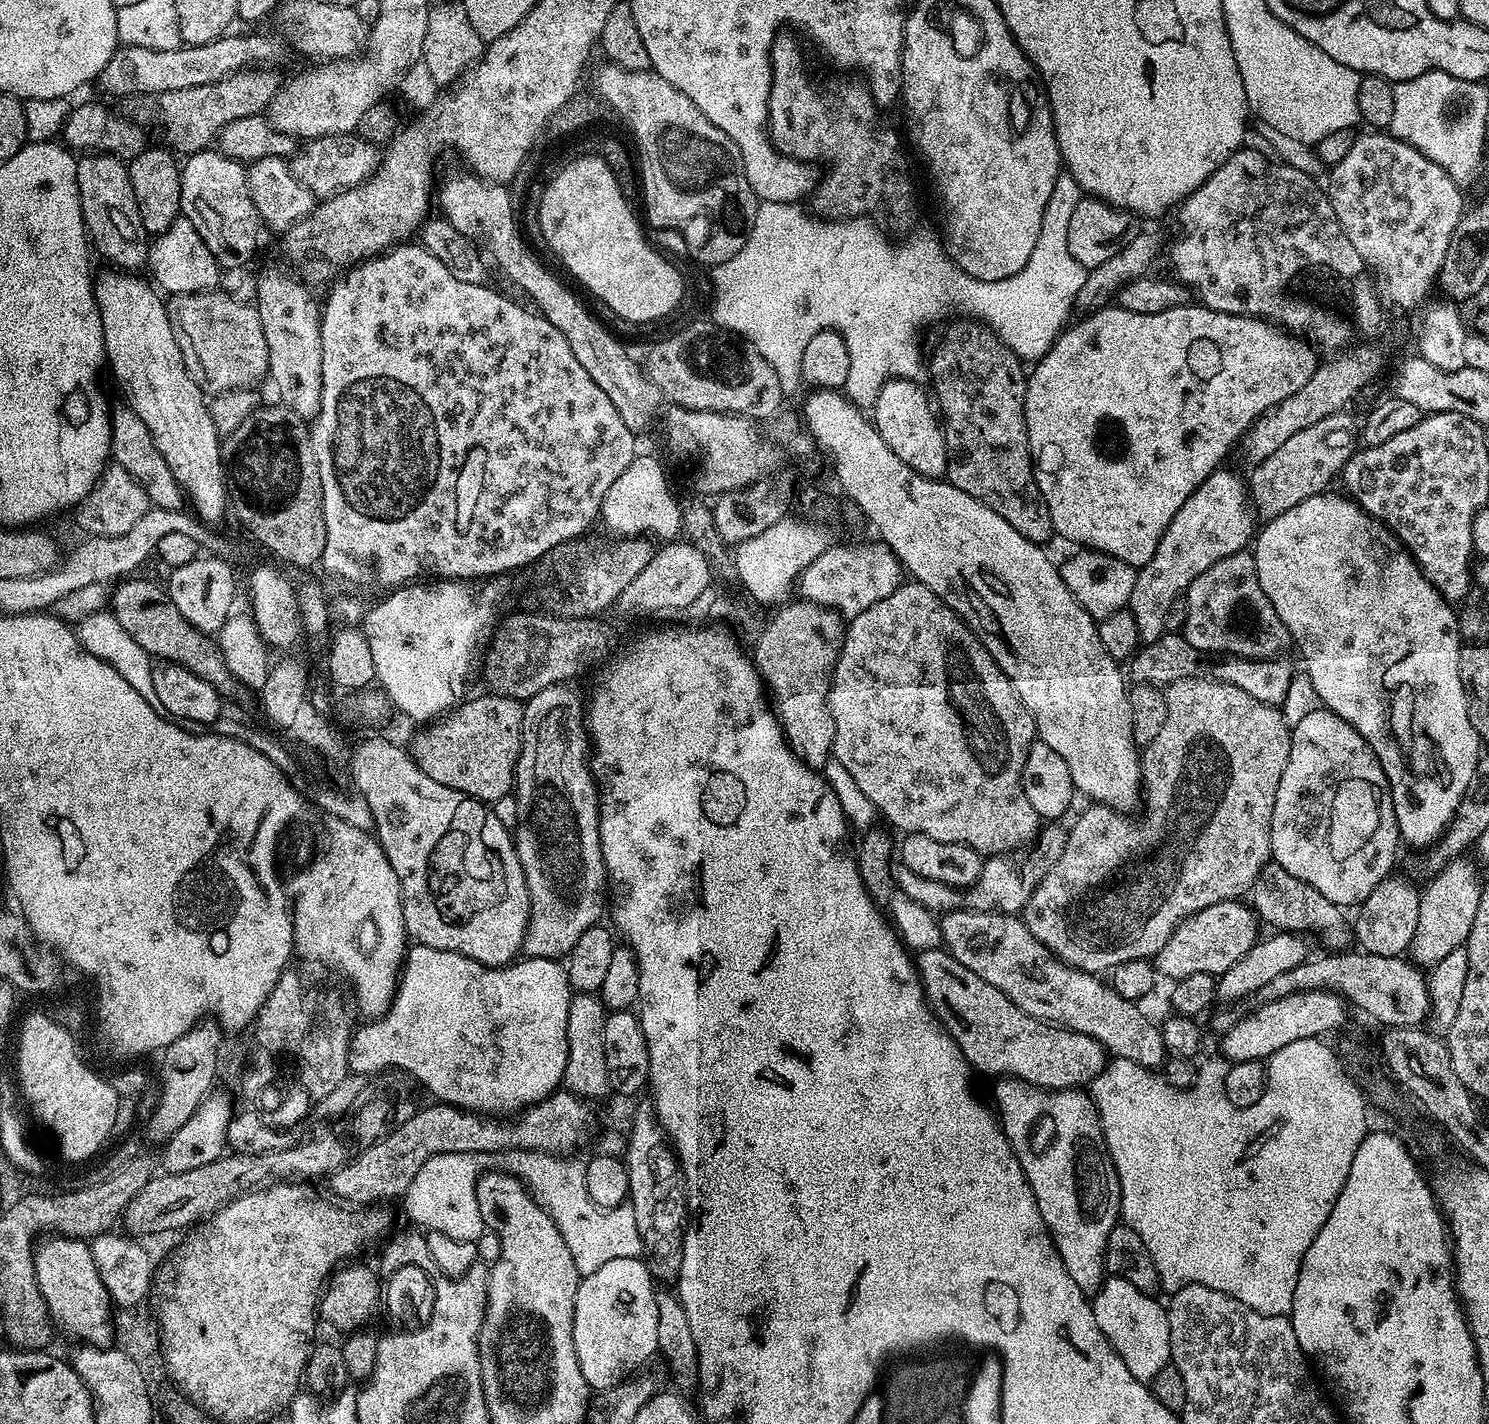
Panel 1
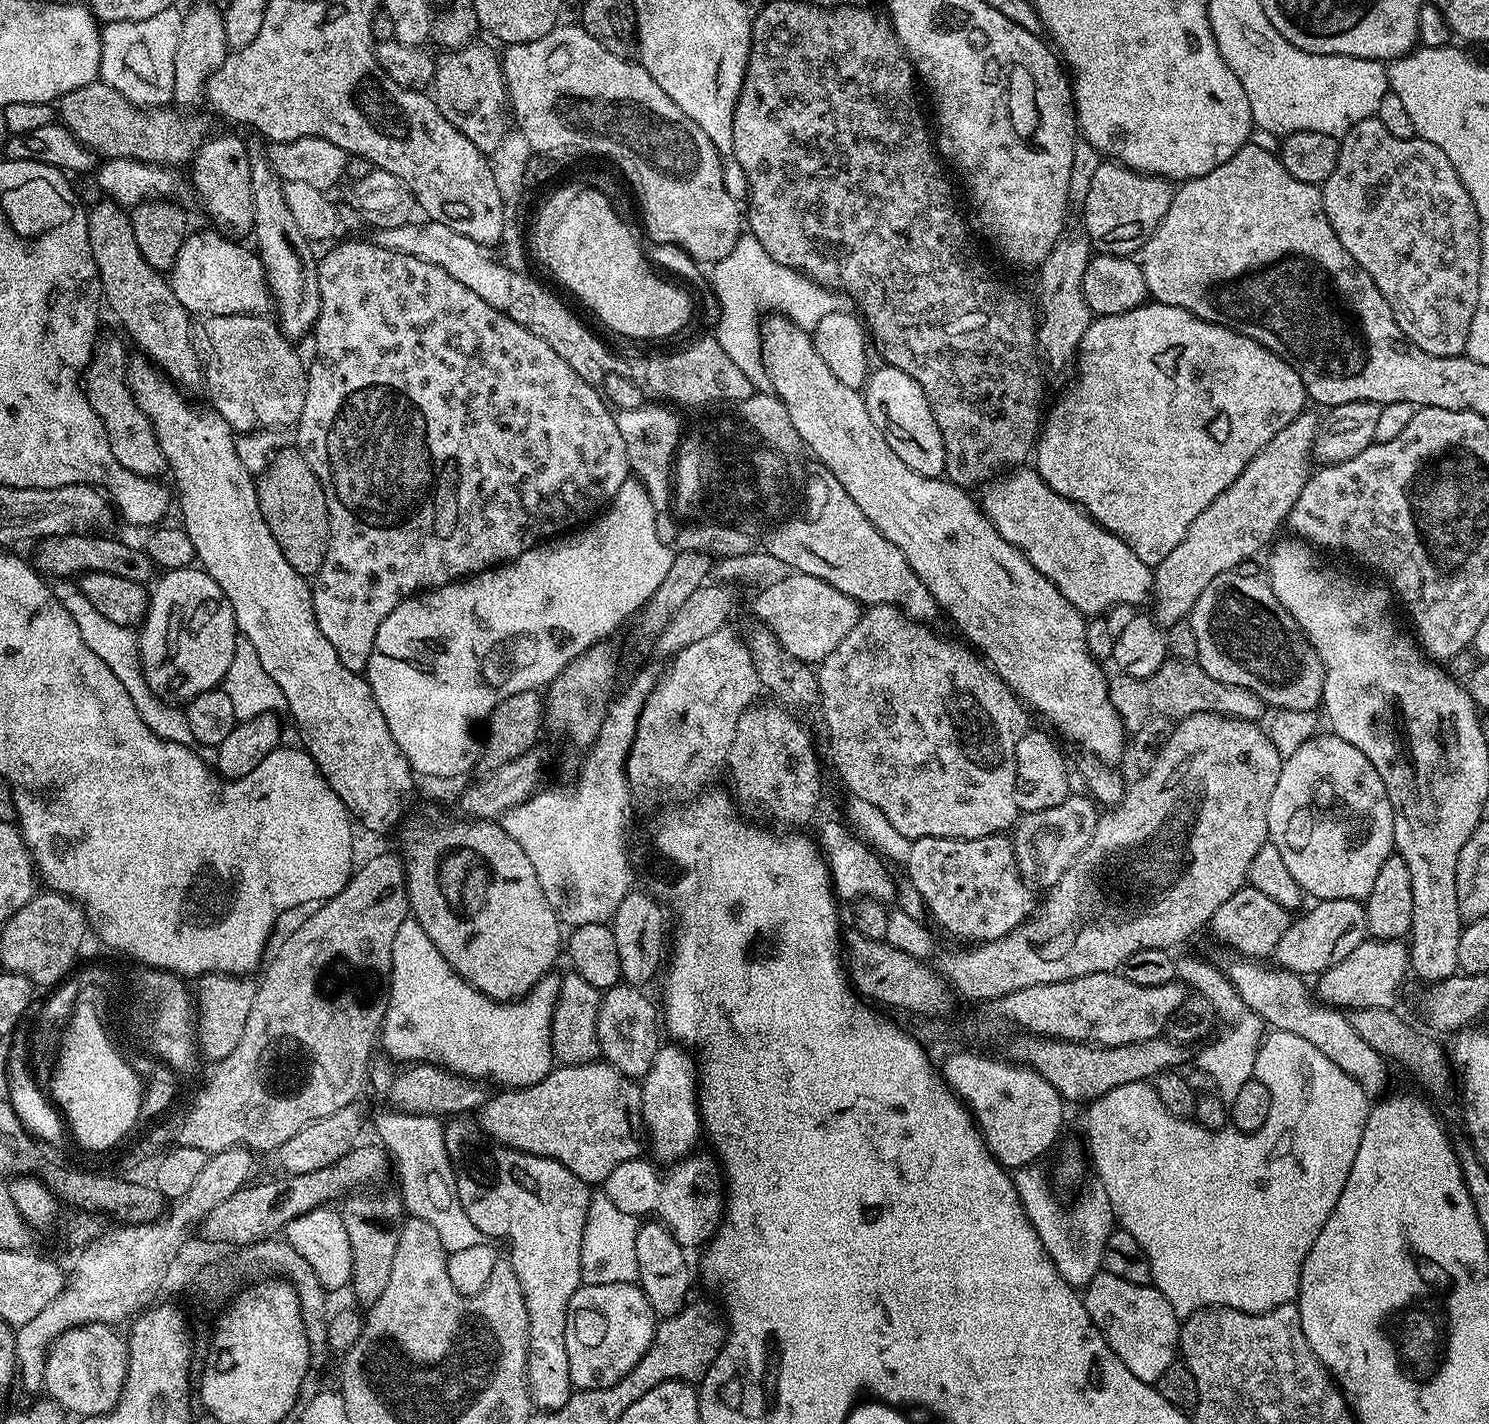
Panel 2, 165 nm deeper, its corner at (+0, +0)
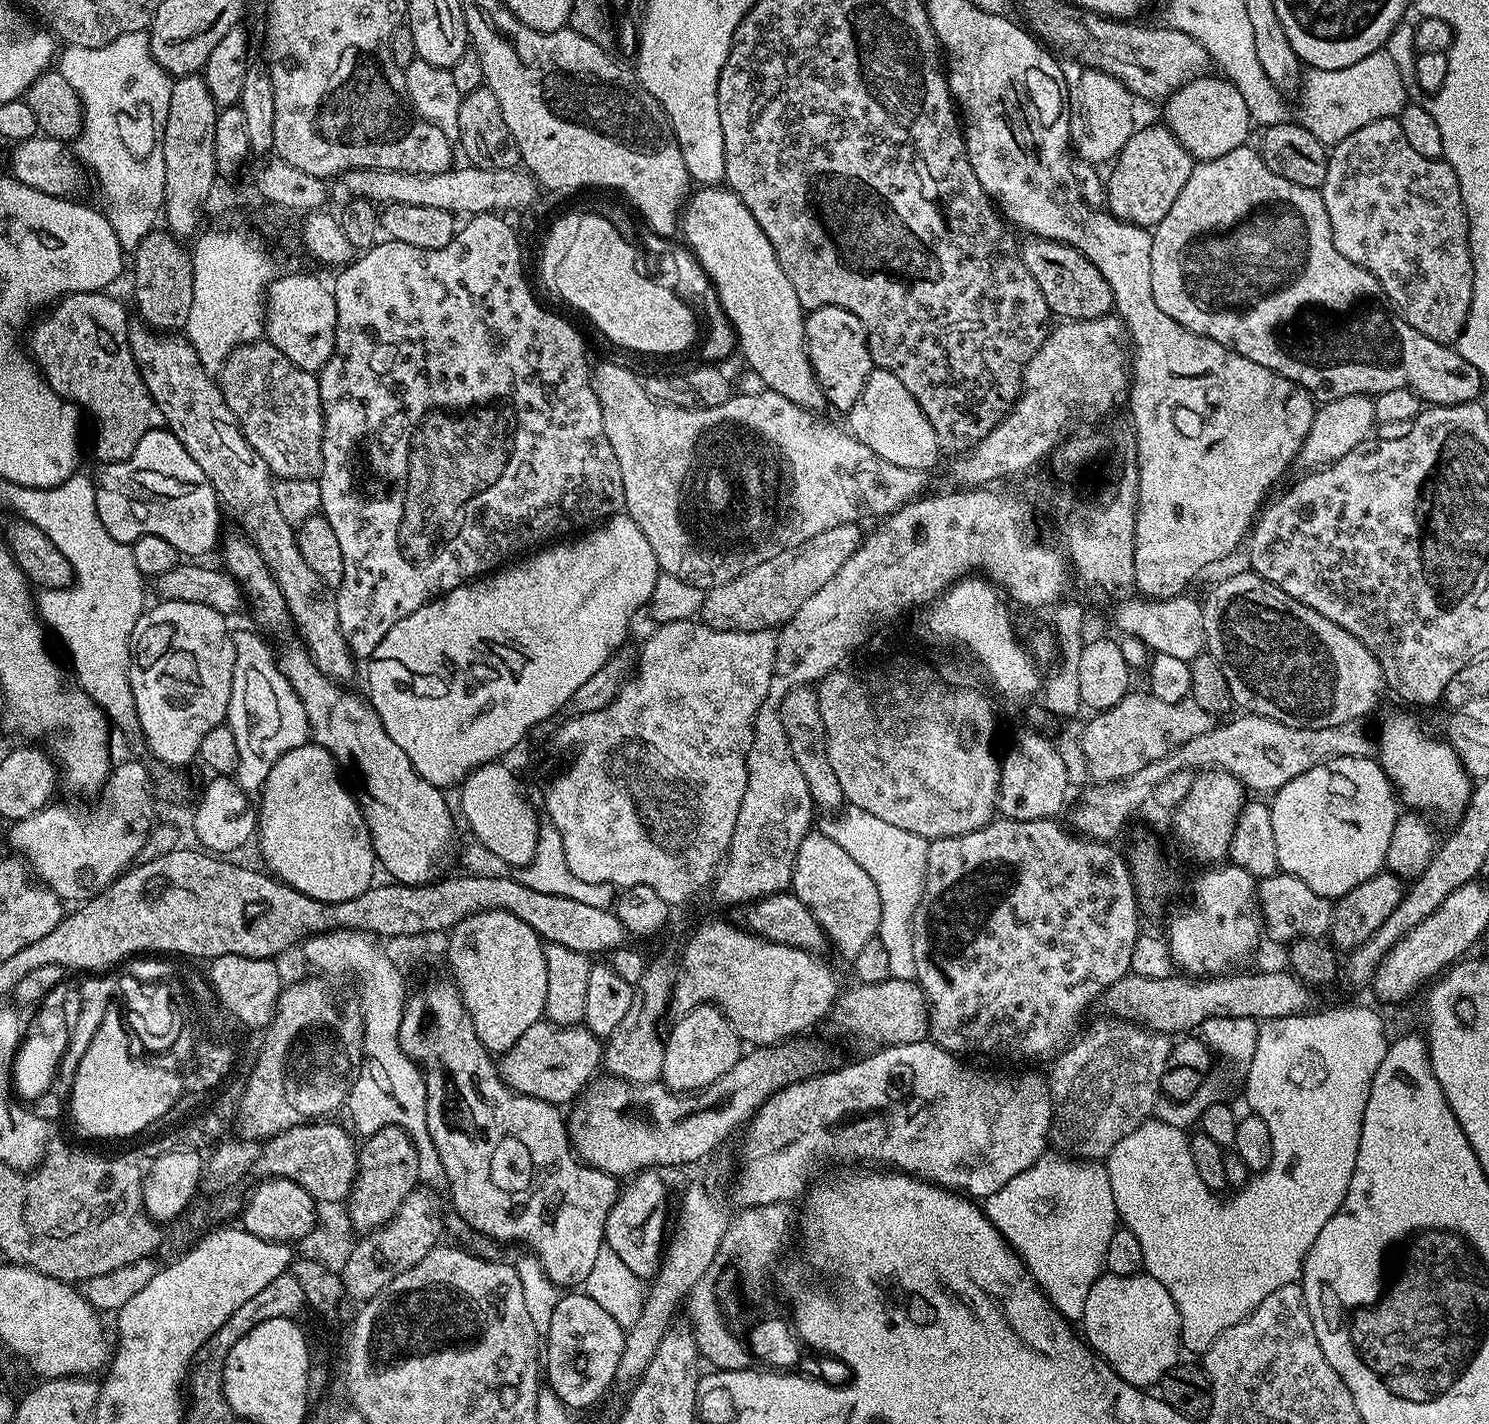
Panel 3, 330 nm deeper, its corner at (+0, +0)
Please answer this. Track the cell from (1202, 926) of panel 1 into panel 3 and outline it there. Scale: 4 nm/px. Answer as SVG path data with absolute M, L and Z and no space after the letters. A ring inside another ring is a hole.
M1278 871L1273 876L1263 877L1256 886L1256 899L1260 902L1260 914L1267 939L1269 936L1270 939L1277 940L1281 946L1287 946L1301 938L1323 937L1331 929L1333 901L1329 897L1314 894L1314 890L1310 890L1310 886L1302 882L1302 878L1294 878L1288 872Z

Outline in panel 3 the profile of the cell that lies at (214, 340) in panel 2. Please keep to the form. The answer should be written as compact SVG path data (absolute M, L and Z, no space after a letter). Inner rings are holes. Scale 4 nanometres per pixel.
M253 342L250 344L242 344L235 348L234 351L226 358L226 362L221 366L218 373L218 383L220 385L220 393L226 398L226 406L230 406L230 410L234 414L234 418L240 423L240 429L244 432L244 437L248 439L248 445L255 450L256 455L262 458L262 462L266 462L269 472L273 477L284 479L310 479L319 477L320 467L322 466L322 437L324 436L324 411L320 405L320 381L317 373L307 372L298 366L294 366L294 362L290 362L290 358L286 358L286 354L282 354L282 350L278 350L267 342Z

